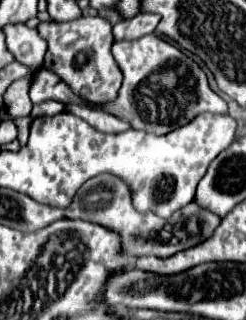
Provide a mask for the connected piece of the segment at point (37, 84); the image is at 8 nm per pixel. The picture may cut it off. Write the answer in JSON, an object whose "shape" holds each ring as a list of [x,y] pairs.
{"shape":[[[40,69],[34,75],[32,81],[32,89],[30,89],[30,99],[34,105],[42,103],[42,101],[60,101],[60,103],[72,103],[72,89],[50,69]]]}

